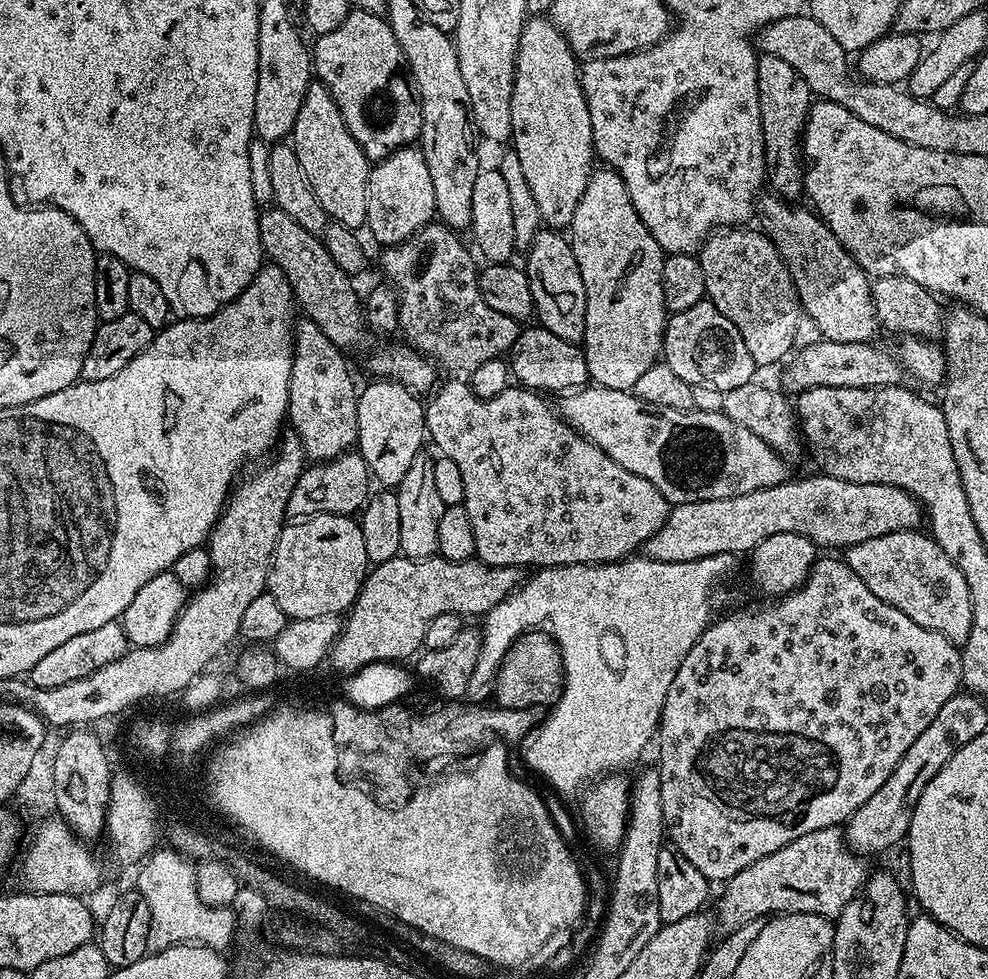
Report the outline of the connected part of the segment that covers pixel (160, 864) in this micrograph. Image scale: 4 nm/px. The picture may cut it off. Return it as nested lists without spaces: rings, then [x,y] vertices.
[[[160,846],[147,857],[140,870],[138,890],[142,898],[146,898],[146,906],[150,906],[148,947],[152,952],[161,952],[163,948],[173,948],[176,944],[203,944],[217,950],[231,946],[232,935],[238,929],[235,911],[228,906],[209,906],[202,902],[195,867],[185,857],[167,846]]]

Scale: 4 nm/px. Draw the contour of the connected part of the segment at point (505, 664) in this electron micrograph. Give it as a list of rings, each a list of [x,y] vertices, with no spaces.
[[[525,632],[511,644],[497,672],[494,700],[504,709],[553,707],[563,692],[564,660],[556,641],[545,632]]]

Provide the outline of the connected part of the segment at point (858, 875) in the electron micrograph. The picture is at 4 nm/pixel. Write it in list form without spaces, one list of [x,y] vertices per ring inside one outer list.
[[[839,827],[814,830],[794,838],[782,850],[750,862],[723,885],[724,893],[716,904],[714,920],[721,933],[727,934],[746,926],[746,922],[764,920],[773,914],[805,912],[825,918],[835,918],[856,897],[869,878],[865,857],[856,855],[848,846],[845,833]]]

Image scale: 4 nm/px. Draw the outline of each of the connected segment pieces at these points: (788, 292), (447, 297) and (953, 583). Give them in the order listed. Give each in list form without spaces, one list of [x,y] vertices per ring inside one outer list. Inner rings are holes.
[[[732,226],[717,231],[700,245],[698,255],[702,274],[706,274],[707,299],[718,306],[718,310],[722,310],[722,314],[726,314],[734,326],[738,326],[738,334],[742,334],[742,342],[746,342],[746,350],[750,350],[750,358],[754,358],[757,366],[776,364],[794,349],[794,333],[802,314],[800,299],[787,263],[773,246],[772,239],[765,236],[763,231],[747,232],[746,229],[744,226]]]
[[[439,222],[419,228],[401,244],[383,249],[384,272],[400,302],[399,331],[404,332],[403,339],[429,360],[453,368],[453,373],[470,374],[482,362],[511,353],[521,325],[480,298],[472,256],[456,236],[453,229]]]
[[[923,531],[887,532],[878,538],[858,542],[847,549],[846,559],[850,570],[894,610],[902,610],[906,618],[942,634],[954,645],[962,646],[970,638],[972,626],[972,599],[958,570],[956,561],[944,553],[942,546]]]

